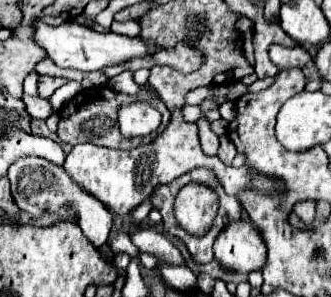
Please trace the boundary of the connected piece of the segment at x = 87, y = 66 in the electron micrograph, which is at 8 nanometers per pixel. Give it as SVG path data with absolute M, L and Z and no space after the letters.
M33 18L33 42L41 46L47 52L47 58L51 58L59 68L75 68L75 70L103 70L107 66L115 66L121 62L127 62L135 56L149 56L149 50L145 42L141 42L139 36L129 38L121 34L101 34L91 28L79 26L75 22L65 22L61 26L49 26L41 18Z

